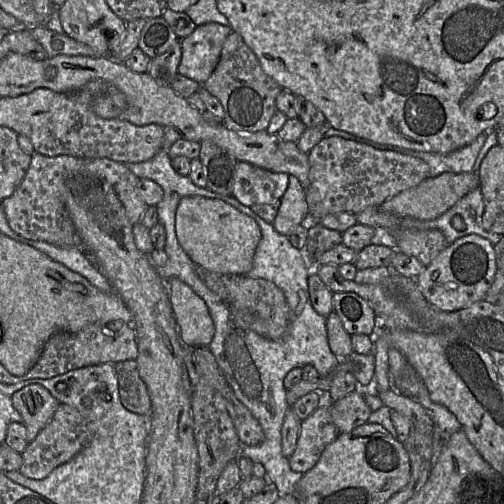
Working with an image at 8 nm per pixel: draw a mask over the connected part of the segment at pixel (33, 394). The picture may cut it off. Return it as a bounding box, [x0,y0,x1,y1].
[11,384,60,444]

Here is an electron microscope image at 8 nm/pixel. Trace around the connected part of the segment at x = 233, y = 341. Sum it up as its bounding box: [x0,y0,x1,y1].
[125,149,340,501]

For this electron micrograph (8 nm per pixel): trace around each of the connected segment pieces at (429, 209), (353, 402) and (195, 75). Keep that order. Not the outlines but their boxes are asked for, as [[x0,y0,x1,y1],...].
[[378,172,479,221],[330,392,373,434],[178,22,231,85]]

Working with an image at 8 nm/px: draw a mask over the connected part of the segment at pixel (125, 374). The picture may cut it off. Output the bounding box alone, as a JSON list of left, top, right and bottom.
[114,360,152,414]

